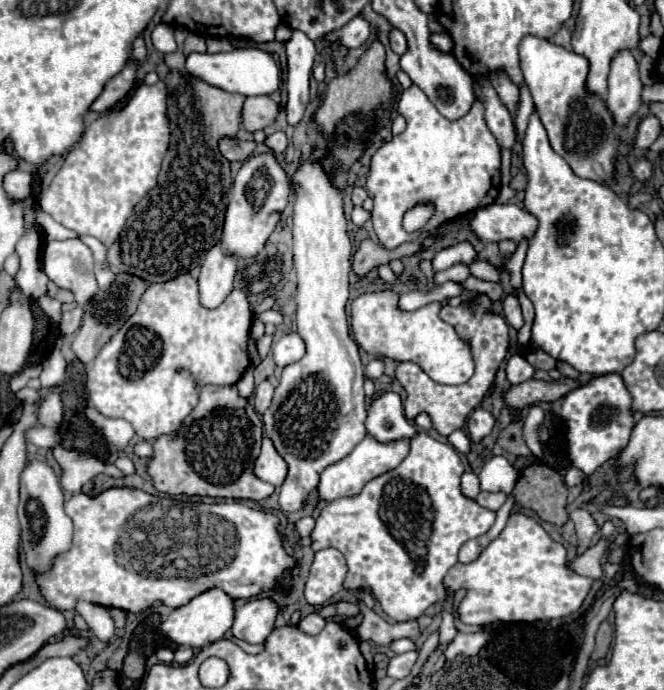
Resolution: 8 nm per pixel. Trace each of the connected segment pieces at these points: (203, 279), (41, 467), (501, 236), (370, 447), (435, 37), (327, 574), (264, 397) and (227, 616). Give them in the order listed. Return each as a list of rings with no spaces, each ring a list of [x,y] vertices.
[[[221,244],[207,252],[199,274],[199,296],[207,308],[217,308],[233,290],[233,276],[237,272],[235,256],[227,256]]]
[[[39,460],[27,464],[21,474],[21,500],[19,500],[19,522],[21,522],[21,550],[25,552],[25,564],[37,576],[51,570],[57,554],[71,550],[73,524],[63,510],[63,488],[53,470]]]
[[[491,204],[475,212],[471,230],[485,242],[521,242],[535,234],[537,224],[535,216],[517,204]]]
[[[365,436],[353,448],[353,452],[349,456],[345,456],[343,460],[339,460],[339,462],[335,462],[329,468],[323,470],[319,486],[317,486],[319,500],[331,502],[331,500],[337,500],[337,498],[357,496],[369,480],[373,480],[373,478],[389,472],[391,468],[397,468],[399,462],[407,456],[407,450],[409,450],[409,440],[397,440],[397,442],[391,442],[391,444],[383,444],[383,442],[377,442],[371,436]]]
[[[439,32],[431,34],[431,44],[435,48],[439,48],[441,52],[451,52],[451,48],[453,48],[453,40],[447,34],[439,34]]]
[[[325,548],[317,552],[311,564],[309,580],[305,584],[307,602],[311,606],[321,606],[325,600],[337,594],[343,588],[345,572],[347,572],[345,558],[339,550]]]
[[[263,380],[257,388],[255,388],[255,398],[253,398],[253,406],[255,406],[255,412],[263,414],[269,404],[271,404],[271,396],[273,396],[273,386],[269,380]]]
[[[211,588],[211,590],[195,596],[187,604],[175,608],[167,616],[167,620],[161,624],[161,630],[169,640],[173,640],[179,646],[201,648],[201,646],[221,640],[229,632],[229,628],[233,624],[233,616],[235,616],[235,606],[233,606],[231,596],[227,596],[221,588]]]

